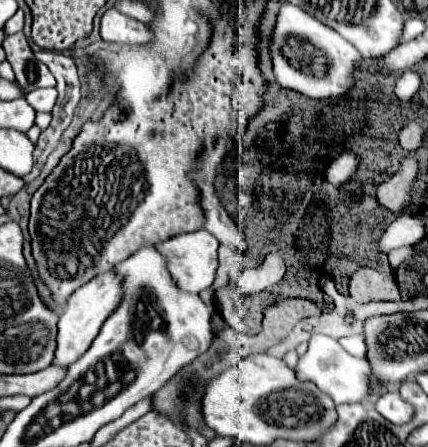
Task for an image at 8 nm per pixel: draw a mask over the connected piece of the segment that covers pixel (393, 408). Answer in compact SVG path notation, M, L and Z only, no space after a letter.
M384 393L376 401L376 411L390 423L402 425L412 419L412 407L400 399L398 393Z

